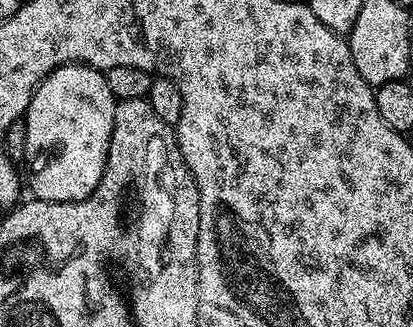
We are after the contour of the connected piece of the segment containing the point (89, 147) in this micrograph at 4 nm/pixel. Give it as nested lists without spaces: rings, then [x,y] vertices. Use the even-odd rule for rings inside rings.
[[[62,65],[59,69],[53,69],[50,74],[42,78],[38,88],[30,97],[30,105],[26,108],[26,160],[25,168],[30,168],[30,181],[28,177],[28,189],[30,189],[35,198],[39,201],[82,201],[88,195],[92,195],[96,191],[96,187],[102,178],[102,172],[106,166],[106,156],[108,155],[108,147],[110,146],[110,136],[112,135],[112,127],[114,126],[114,106],[116,102],[112,91],[108,91],[108,83],[103,70],[93,69],[91,65]]]

